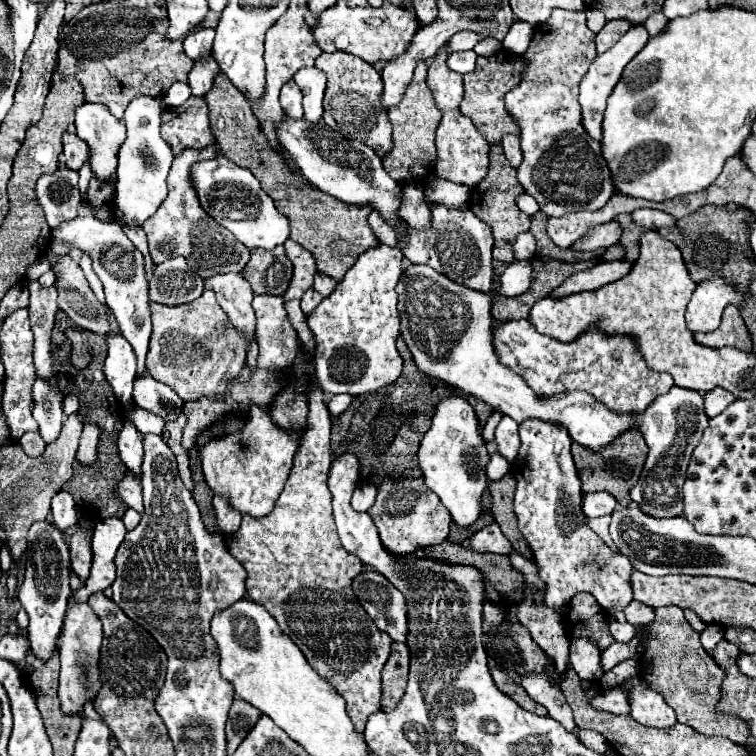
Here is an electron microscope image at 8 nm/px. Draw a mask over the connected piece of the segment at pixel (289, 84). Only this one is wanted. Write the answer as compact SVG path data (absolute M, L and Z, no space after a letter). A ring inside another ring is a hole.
M294 79L286 81L282 91L280 91L280 105L284 109L284 113L292 115L292 117L302 117L302 91L298 89L298 85L294 83Z

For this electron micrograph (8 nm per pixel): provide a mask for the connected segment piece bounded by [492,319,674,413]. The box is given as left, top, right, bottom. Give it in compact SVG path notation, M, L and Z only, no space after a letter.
M526 319L494 325L492 331L494 331L494 347L498 351L500 361L506 367L510 367L512 371L516 371L518 375L522 375L526 379L526 383L530 383L530 387L542 395L554 395L554 393L578 389L578 391L592 393L596 399L600 399L602 403L606 403L606 407L610 407L614 411L638 413L638 411L644 411L658 395L668 393L674 385L674 379L668 373L654 373L646 365L646 361L642 359L642 353L638 349L638 343L630 335L606 335L598 327L592 325L588 331L584 331L574 341L558 343L556 339L550 339L550 337L538 333L534 329L534 325L528 323Z

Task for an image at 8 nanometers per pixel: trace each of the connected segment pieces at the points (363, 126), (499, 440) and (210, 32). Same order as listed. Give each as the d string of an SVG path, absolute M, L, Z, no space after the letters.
M342 51L322 54L316 59L316 67L328 75L326 95L324 95L324 115L322 121L342 133L346 139L356 139L374 149L374 153L384 159L392 149L392 123L388 121L386 111L382 109L382 77L380 73L354 55Z
M502 417L502 421L496 427L496 445L502 451L502 455L506 455L510 459L510 463L518 457L518 447L520 447L520 439L518 439L518 423L510 417Z
M204 28L192 33L186 37L184 41L184 51L196 61L202 59L206 55L210 55L212 51L213 41L215 37L215 29Z

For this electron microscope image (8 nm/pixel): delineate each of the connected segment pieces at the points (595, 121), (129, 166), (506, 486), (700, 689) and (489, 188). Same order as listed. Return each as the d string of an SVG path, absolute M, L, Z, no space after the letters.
M634 25L626 35L620 37L620 41L610 47L608 51L604 51L602 55L596 55L596 59L592 61L586 77L580 83L580 107L582 107L582 125L586 129L586 133L590 135L590 139L600 141L602 139L602 111L606 107L606 99L610 97L610 91L614 89L614 85L618 83L624 67L634 59L634 55L648 43L648 31L642 25Z
M138 97L134 99L124 113L128 137L118 152L118 179L116 179L116 197L114 197L114 215L122 225L138 223L142 225L144 219L152 217L158 209L158 205L164 199L166 177L174 159L174 153L170 145L160 135L160 115L162 115L162 103L158 99Z
M508 473L502 477L502 481L494 481L490 483L490 493L492 493L492 513L496 523L500 525L502 533L508 537L508 541L512 543L514 553L520 553L526 559L532 559L532 551L526 543L526 539L522 537L522 533L516 527L516 515L512 509L512 501L514 501L514 491L516 491L516 479Z
M660 607L656 609L654 623L646 629L650 631L650 637L646 641L646 651L640 657L640 677L676 711L678 723L704 735L720 735L738 745L746 745L750 737L748 723L738 715L720 713L716 709L722 697L722 681L726 673L704 651L700 635L686 621L684 611L678 607Z
M492 145L490 149L490 171L486 175L486 179L472 189L472 199L470 199L470 209L492 227L492 235L494 235L494 259L496 261L504 261L504 263L512 263L514 261L514 241L518 237L518 233L528 231L530 227L530 217L526 213L522 213L516 205L516 195L522 193L522 185L516 179L516 169L510 167L510 163L506 161L504 153L502 153L502 145Z

